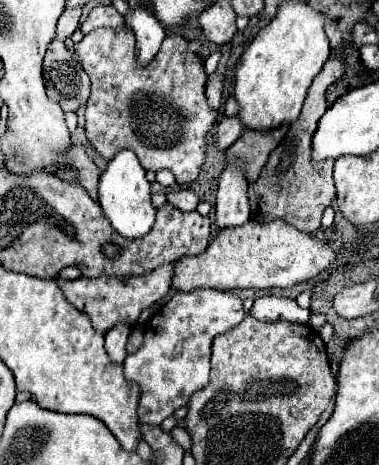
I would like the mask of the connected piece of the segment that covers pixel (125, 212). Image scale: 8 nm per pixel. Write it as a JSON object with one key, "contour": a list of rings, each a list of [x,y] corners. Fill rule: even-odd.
{"contour":[[[128,149],[120,151],[110,163],[108,169],[100,177],[100,189],[98,189],[98,203],[104,209],[104,215],[112,223],[112,227],[125,238],[136,239],[147,234],[154,221],[156,221],[156,209],[152,205],[152,193],[150,183],[144,175],[146,171],[138,163],[136,155]]]}

